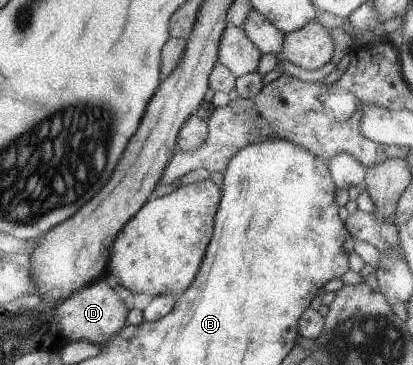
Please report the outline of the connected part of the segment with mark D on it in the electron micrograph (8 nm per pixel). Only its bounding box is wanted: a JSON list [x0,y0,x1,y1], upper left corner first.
[55,280,130,345]

